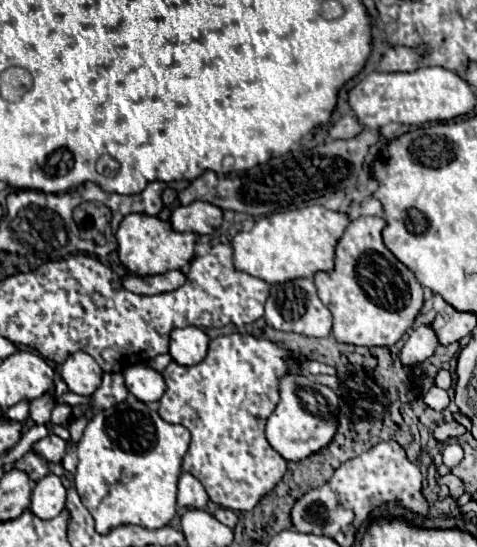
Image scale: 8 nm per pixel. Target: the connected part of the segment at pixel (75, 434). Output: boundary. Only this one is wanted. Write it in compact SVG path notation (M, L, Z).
M82 415L82 417L78 417L78 419L74 419L74 421L72 421L72 425L70 425L70 439L72 439L74 443L78 443L78 441L80 441L82 431L84 431L84 427L86 427L86 423L88 423L88 417L86 417L86 415Z

